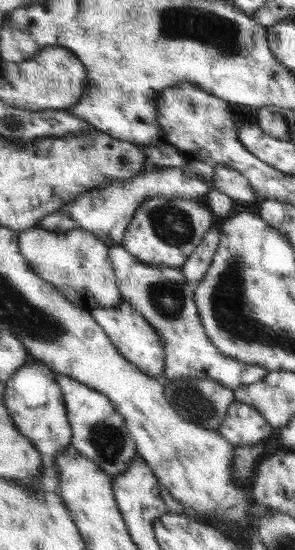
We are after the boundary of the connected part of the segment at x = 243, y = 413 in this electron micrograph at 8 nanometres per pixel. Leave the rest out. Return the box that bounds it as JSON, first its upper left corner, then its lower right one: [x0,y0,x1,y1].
[217,401,275,447]

